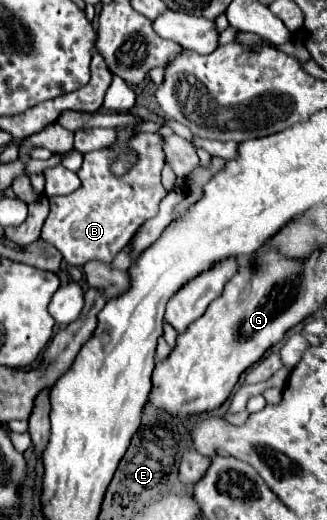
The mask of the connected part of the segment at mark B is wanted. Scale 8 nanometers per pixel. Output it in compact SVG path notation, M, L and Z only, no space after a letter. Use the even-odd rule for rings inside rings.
M146 132L134 136L130 144L138 150L138 162L128 174L118 178L110 172L110 162L114 160L112 148L88 152L78 170L82 186L72 194L50 198L50 214L42 226L42 240L56 246L70 266L82 268L88 260L112 262L134 232L158 214L158 206L166 196L160 182L160 172L164 168L164 136Z

